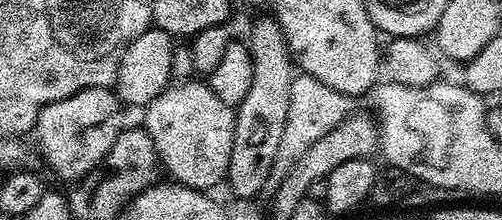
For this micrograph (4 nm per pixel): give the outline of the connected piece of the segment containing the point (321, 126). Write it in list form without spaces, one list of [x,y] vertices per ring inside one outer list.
[[[307,75],[293,76],[290,87],[290,111],[286,111],[286,127],[282,131],[282,139],[278,142],[278,155],[274,159],[271,180],[281,181],[286,171],[290,171],[292,164],[302,159],[308,148],[318,143],[318,139],[322,139],[322,135],[334,131],[334,127],[338,127],[348,118],[353,109],[353,98],[347,93],[334,91],[334,87],[326,87],[326,83],[318,83],[318,79]]]

